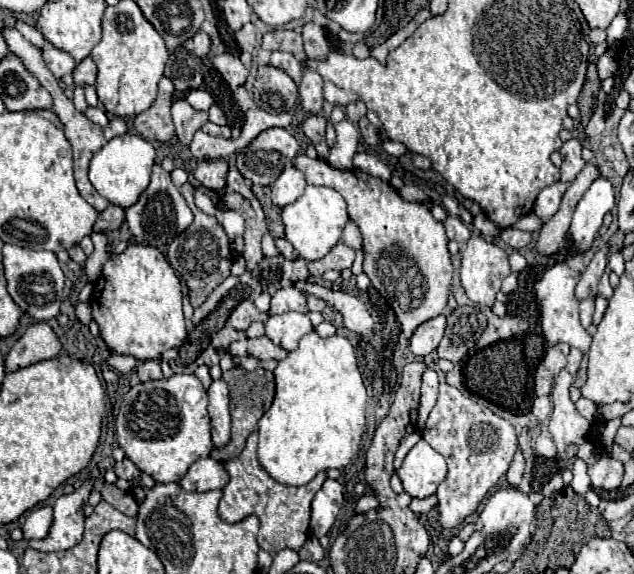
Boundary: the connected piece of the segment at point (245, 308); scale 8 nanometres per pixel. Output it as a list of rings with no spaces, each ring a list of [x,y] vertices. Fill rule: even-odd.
[[[246,299],[246,301],[242,301],[242,303],[232,311],[232,315],[228,317],[228,325],[232,325],[232,327],[238,329],[238,331],[246,331],[250,323],[254,323],[254,321],[264,321],[264,319],[266,319],[266,315],[256,309],[254,301],[252,301],[252,299]]]

